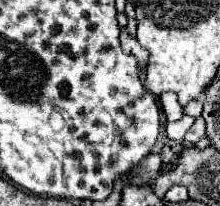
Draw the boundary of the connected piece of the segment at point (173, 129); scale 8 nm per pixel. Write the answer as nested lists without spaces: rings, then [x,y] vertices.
[[[183,114],[183,118],[181,120],[177,120],[177,122],[167,122],[167,136],[171,138],[171,140],[183,140],[183,136],[185,136],[185,132],[193,126],[193,122],[195,122],[195,118],[191,118],[191,116],[185,116]]]

